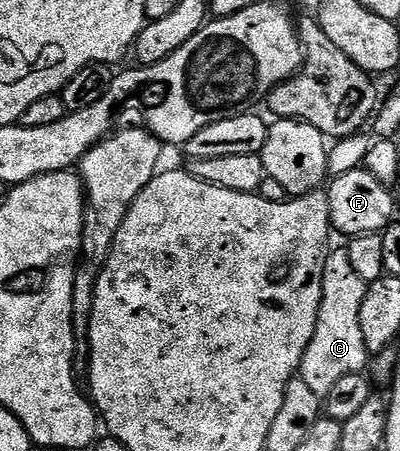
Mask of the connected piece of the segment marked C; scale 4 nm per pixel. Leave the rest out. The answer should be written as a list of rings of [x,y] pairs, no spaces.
[[[333,249],[324,261],[318,324],[298,371],[299,378],[306,380],[307,386],[313,392],[318,392],[322,400],[330,392],[330,388],[334,388],[334,384],[342,380],[342,376],[361,373],[369,365],[366,340],[362,340],[362,320],[358,320],[367,291],[368,283],[362,280],[362,276],[358,276],[358,272],[354,272],[354,264],[350,264],[347,249]]]

